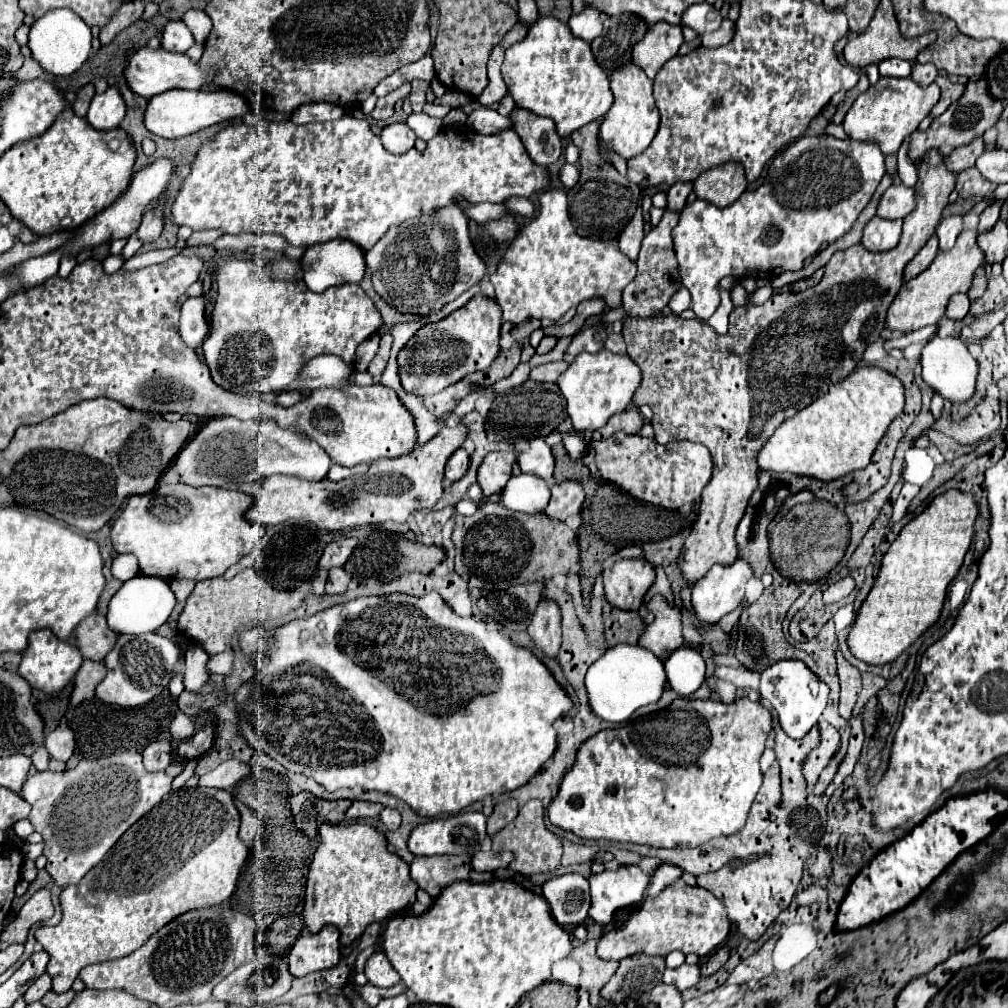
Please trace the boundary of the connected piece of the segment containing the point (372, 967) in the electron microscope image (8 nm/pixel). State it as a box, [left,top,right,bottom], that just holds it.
[365,949,401,987]

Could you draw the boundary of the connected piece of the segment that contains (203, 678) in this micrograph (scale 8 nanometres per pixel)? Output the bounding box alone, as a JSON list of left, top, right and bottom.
[183,643,209,691]

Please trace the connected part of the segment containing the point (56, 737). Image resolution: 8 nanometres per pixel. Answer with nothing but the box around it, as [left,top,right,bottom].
[45,727,75,761]

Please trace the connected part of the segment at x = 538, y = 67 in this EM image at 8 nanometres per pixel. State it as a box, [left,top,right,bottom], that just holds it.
[503,15,613,137]

